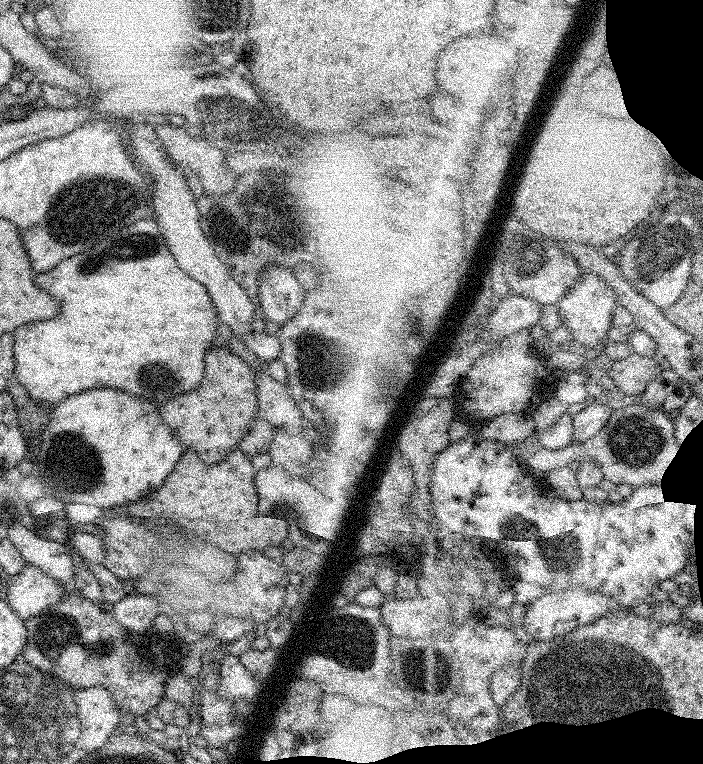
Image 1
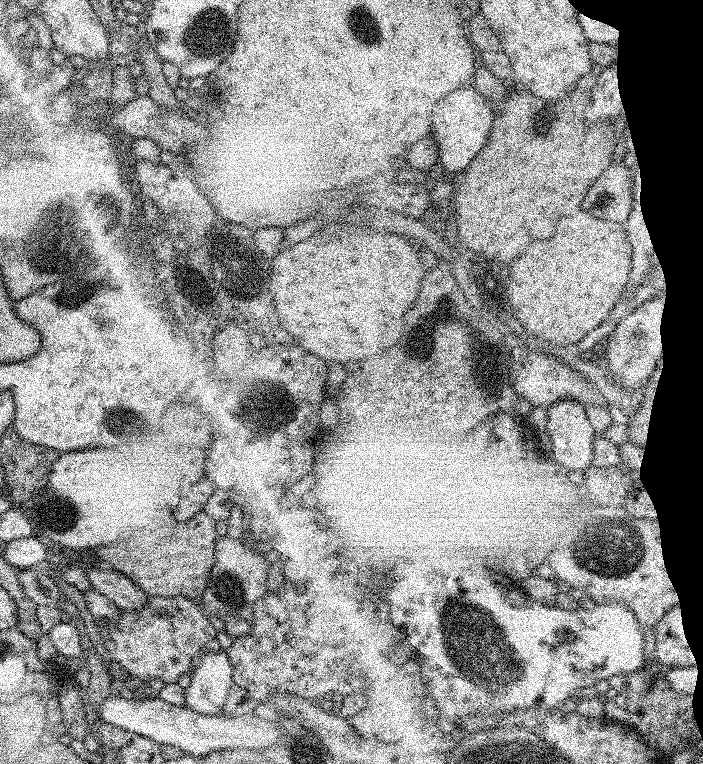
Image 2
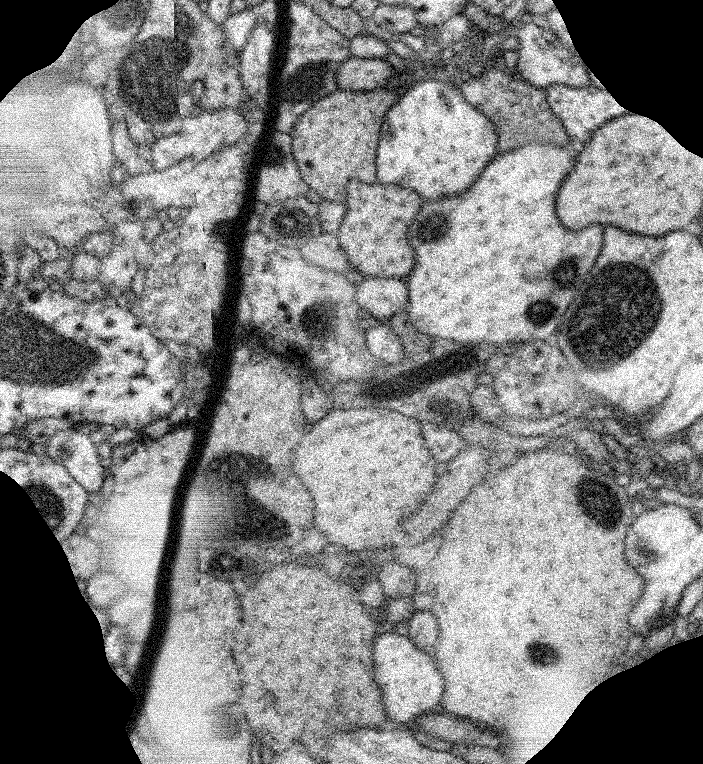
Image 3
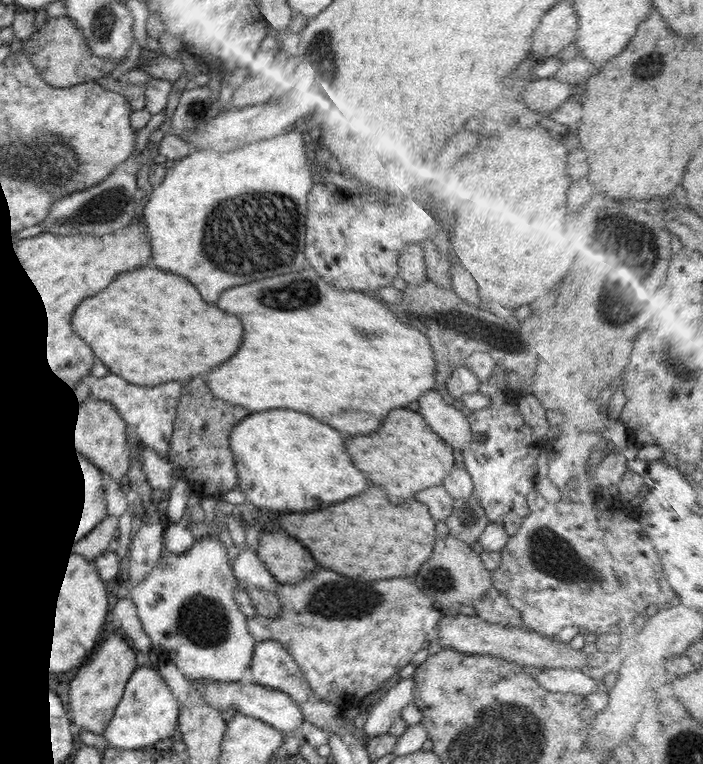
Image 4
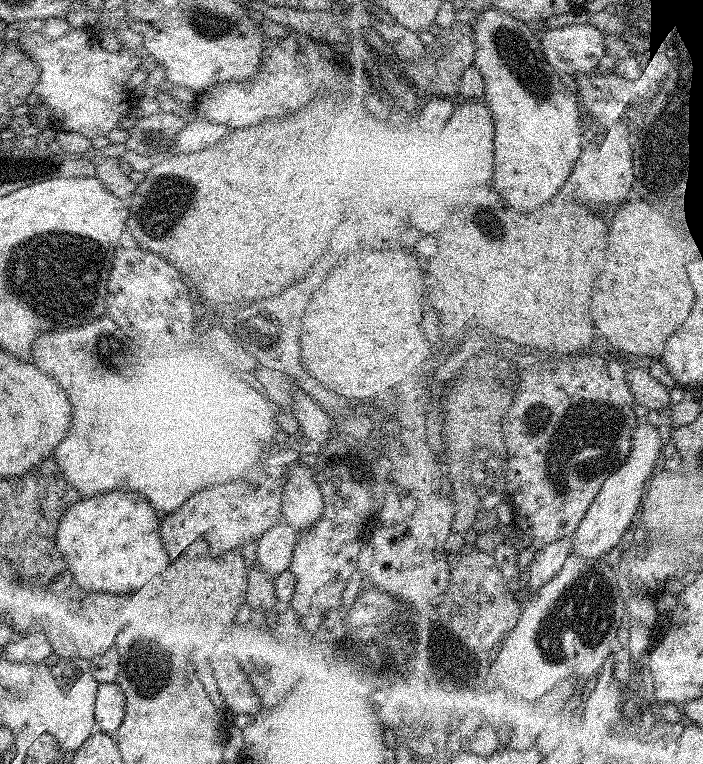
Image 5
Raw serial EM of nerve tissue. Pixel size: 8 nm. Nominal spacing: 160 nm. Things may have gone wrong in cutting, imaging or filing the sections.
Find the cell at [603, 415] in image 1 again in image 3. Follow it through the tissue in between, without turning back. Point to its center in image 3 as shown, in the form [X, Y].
[69, 447]

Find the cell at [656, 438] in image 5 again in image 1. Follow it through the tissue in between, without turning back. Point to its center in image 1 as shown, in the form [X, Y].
[588, 313]

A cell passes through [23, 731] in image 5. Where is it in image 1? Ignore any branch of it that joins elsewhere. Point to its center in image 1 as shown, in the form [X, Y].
[32, 590]

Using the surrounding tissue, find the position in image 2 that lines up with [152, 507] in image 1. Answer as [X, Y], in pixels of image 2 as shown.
[122, 552]

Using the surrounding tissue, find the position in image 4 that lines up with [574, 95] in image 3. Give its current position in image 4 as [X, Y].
[148, 422]

